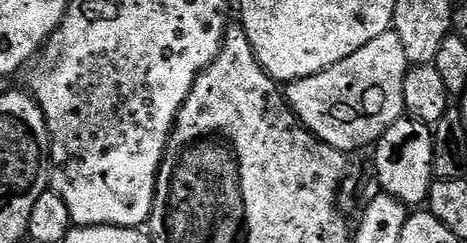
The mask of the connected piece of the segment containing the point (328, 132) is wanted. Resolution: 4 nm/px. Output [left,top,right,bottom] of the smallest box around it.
[286,30,410,153]

